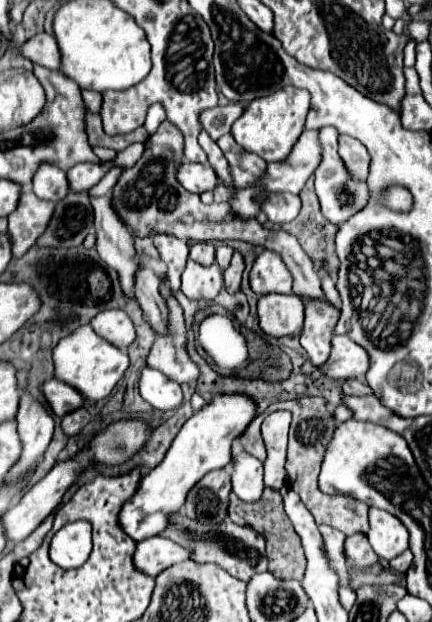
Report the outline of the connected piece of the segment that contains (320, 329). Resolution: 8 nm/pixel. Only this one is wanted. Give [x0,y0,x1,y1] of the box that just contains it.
[301,302,339,366]

